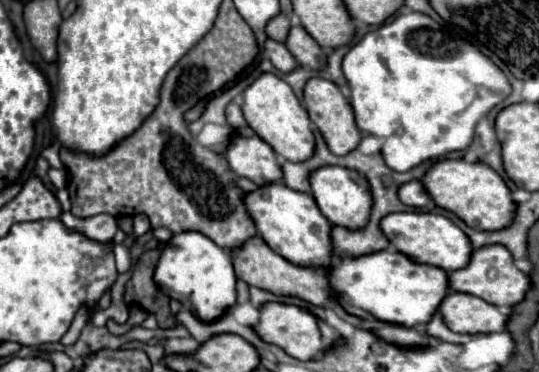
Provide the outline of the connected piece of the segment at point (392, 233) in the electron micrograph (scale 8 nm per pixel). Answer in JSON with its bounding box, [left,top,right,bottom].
[382,212,472,272]

